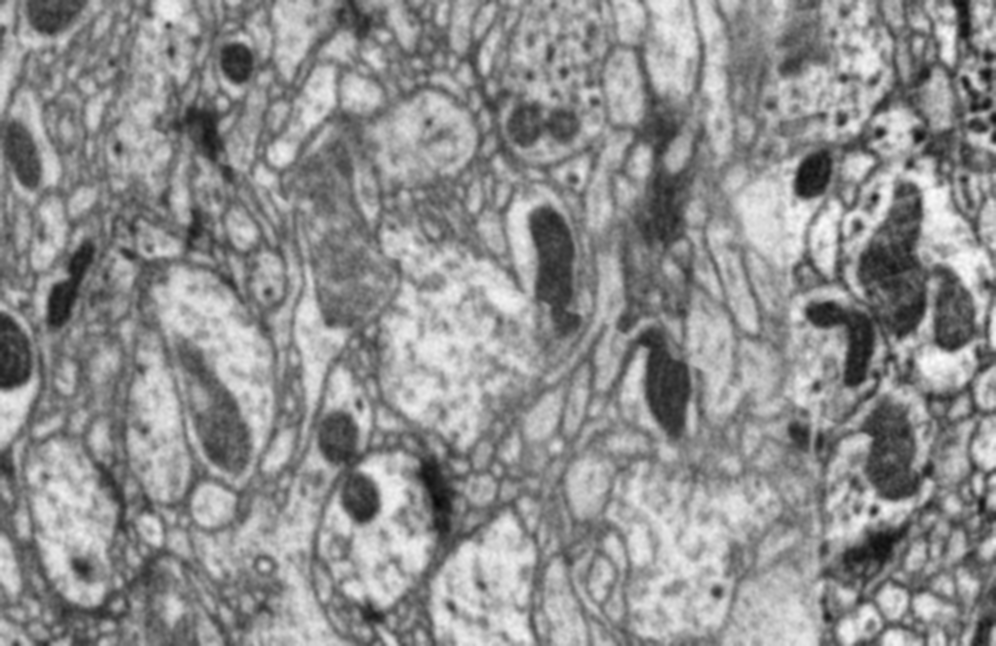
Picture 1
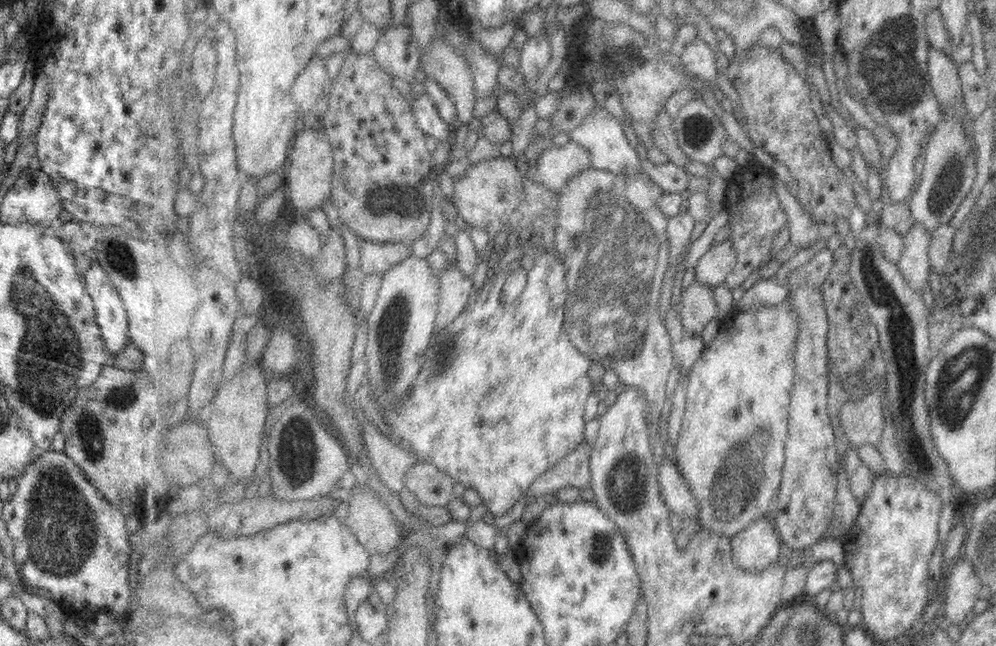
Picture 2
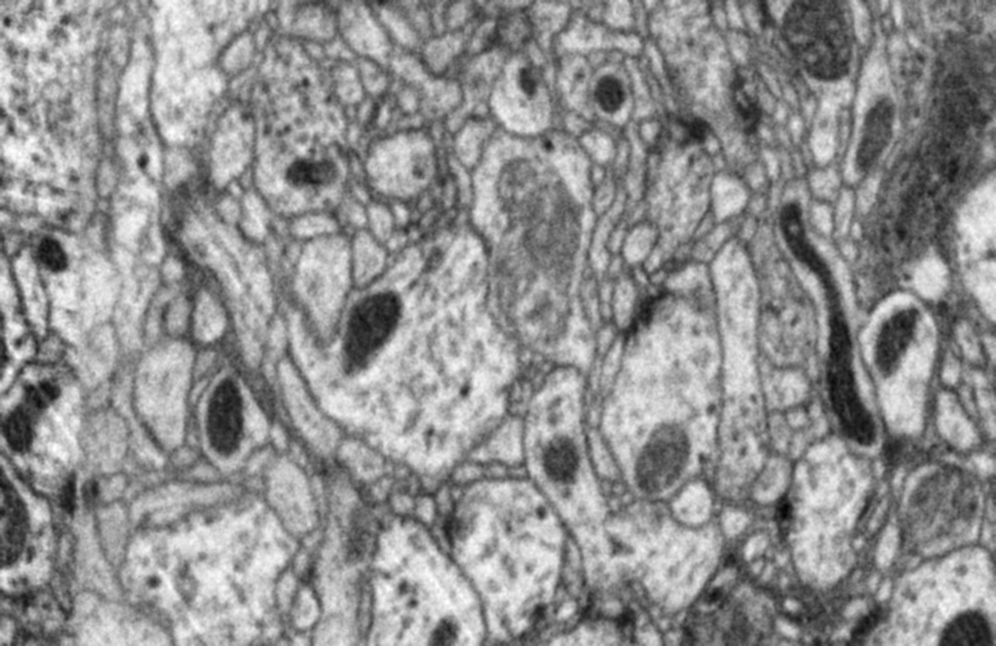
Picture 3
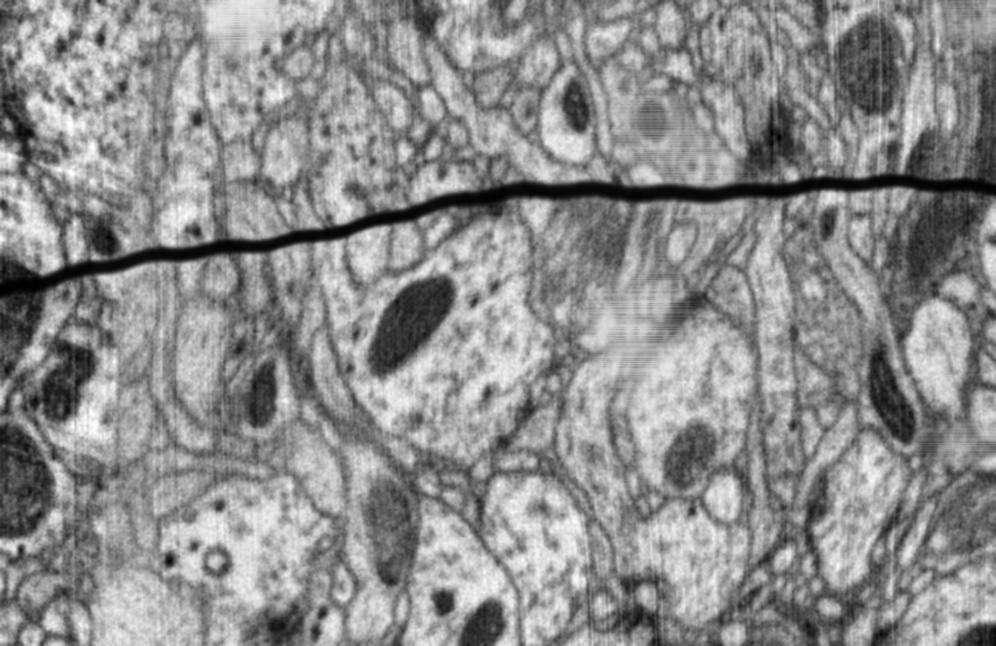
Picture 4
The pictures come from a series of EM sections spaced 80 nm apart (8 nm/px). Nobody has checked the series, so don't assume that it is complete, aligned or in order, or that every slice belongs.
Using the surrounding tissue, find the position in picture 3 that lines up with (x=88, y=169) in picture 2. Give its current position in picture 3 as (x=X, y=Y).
(x=11, y=158)

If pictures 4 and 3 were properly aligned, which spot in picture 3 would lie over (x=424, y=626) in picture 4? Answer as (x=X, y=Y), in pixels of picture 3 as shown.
(x=389, y=639)

